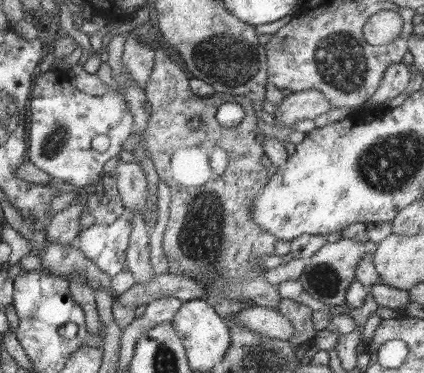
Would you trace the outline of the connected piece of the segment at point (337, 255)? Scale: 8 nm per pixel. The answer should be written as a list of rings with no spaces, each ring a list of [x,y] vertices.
[[[342,238],[336,242],[327,242],[316,254],[311,256],[310,264],[305,266],[298,281],[304,290],[330,307],[343,305],[348,300],[349,286],[357,280],[356,270],[365,254],[374,254],[377,244],[370,239],[356,242],[353,239]]]

